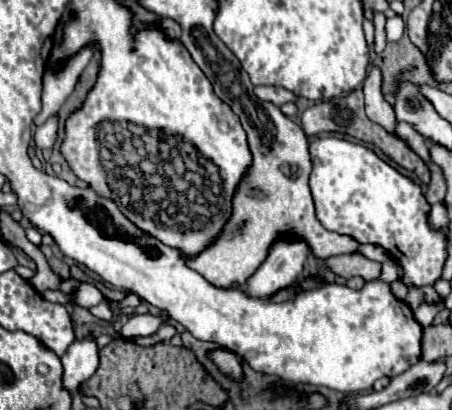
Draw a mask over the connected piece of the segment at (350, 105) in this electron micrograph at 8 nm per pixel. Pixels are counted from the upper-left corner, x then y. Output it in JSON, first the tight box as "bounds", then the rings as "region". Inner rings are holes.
{"bounds":[301,89,429,185],"region":[[[355,89],[353,93],[349,93],[347,97],[337,97],[337,99],[329,99],[329,101],[321,101],[321,103],[315,103],[313,107],[305,109],[303,115],[301,115],[301,127],[307,135],[317,135],[317,133],[323,133],[323,131],[341,131],[345,135],[351,135],[363,143],[369,143],[369,145],[375,145],[379,149],[383,149],[393,161],[397,161],[401,167],[413,171],[423,185],[429,183],[429,169],[427,165],[421,161],[421,157],[417,153],[413,153],[407,143],[403,139],[399,139],[397,135],[391,135],[387,133],[381,125],[373,123],[367,119],[365,115],[365,105],[363,105],[363,91],[361,89]]]}

